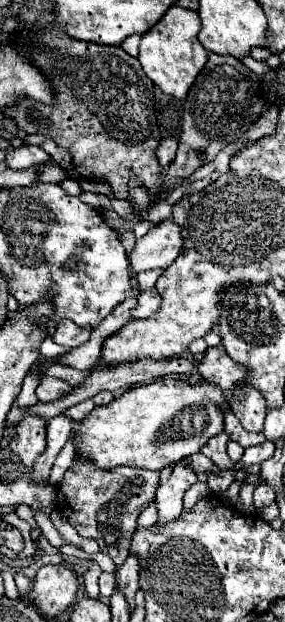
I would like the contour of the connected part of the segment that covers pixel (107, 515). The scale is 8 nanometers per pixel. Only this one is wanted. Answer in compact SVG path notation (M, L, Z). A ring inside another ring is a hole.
M77 456L73 466L65 472L63 482L57 486L57 508L67 516L81 536L97 540L101 552L105 552L115 562L115 570L119 570L129 556L137 516L155 500L157 482L159 472L137 470L131 466L103 470L97 468L97 464L93 464L89 458Z

